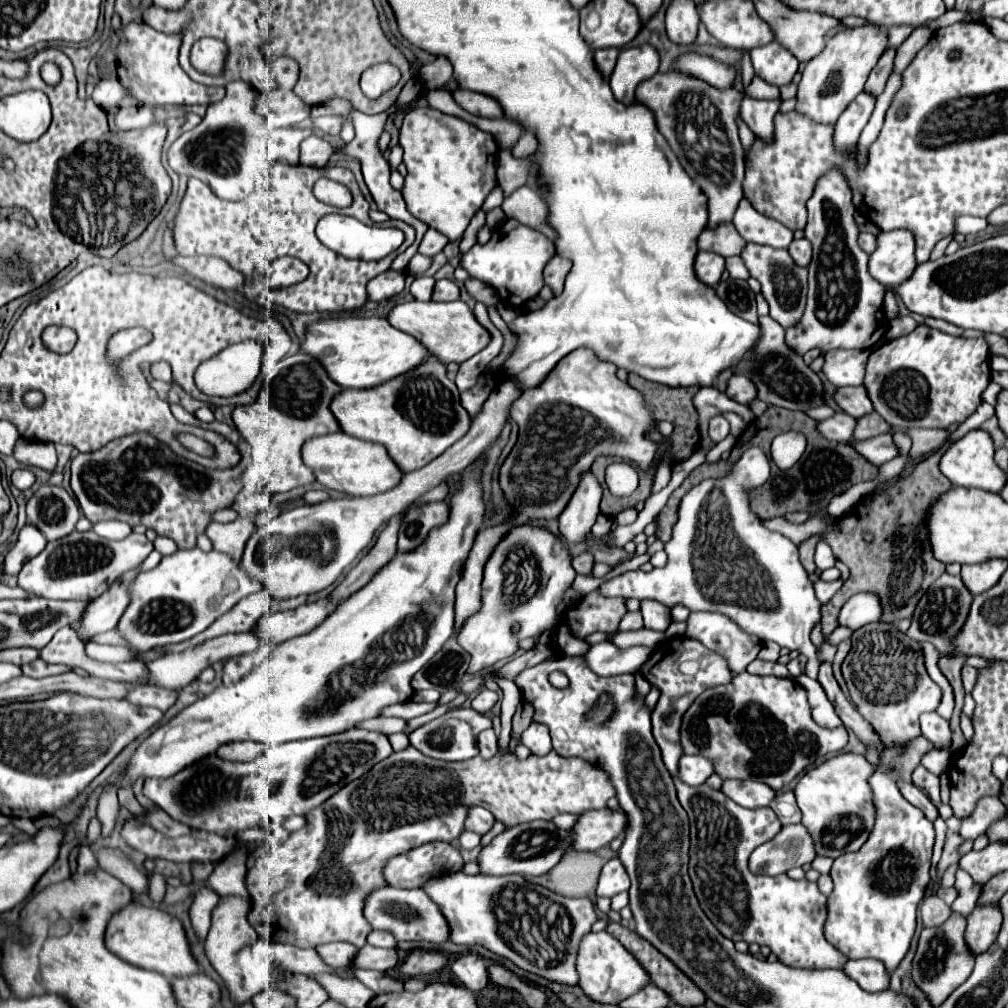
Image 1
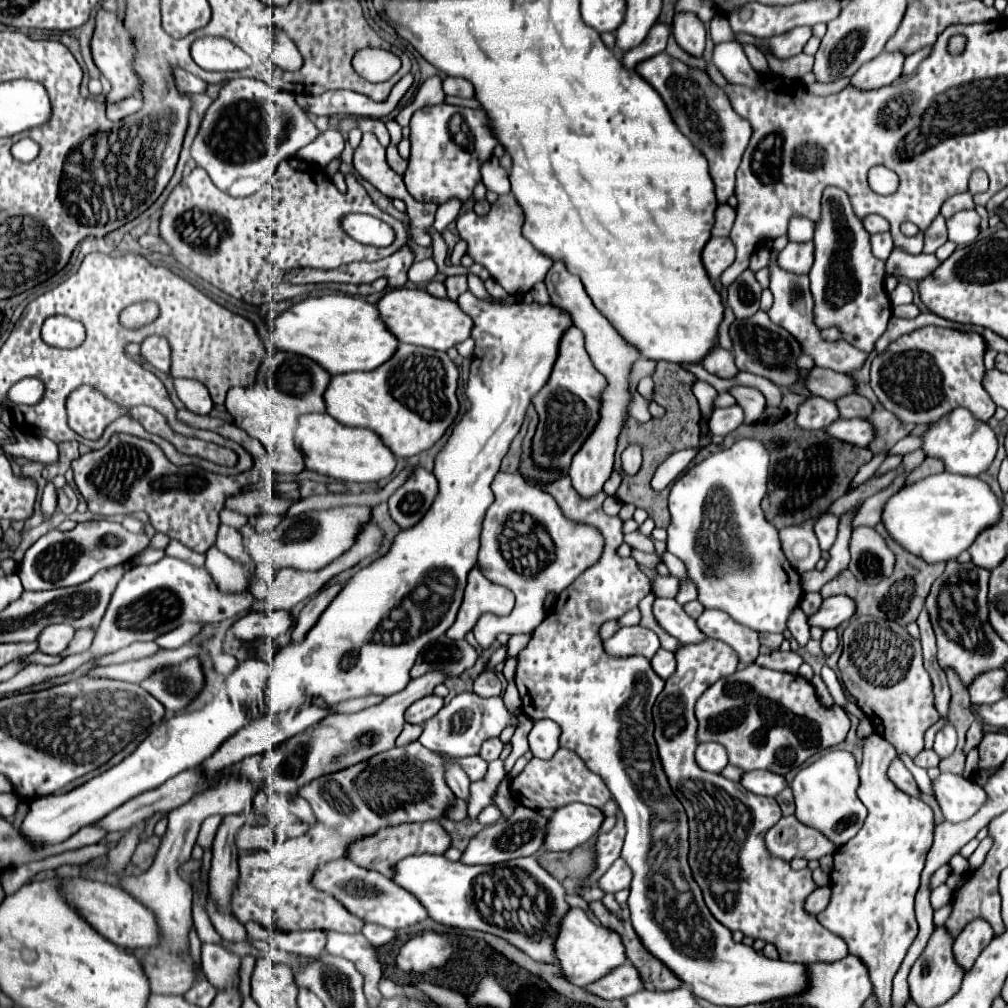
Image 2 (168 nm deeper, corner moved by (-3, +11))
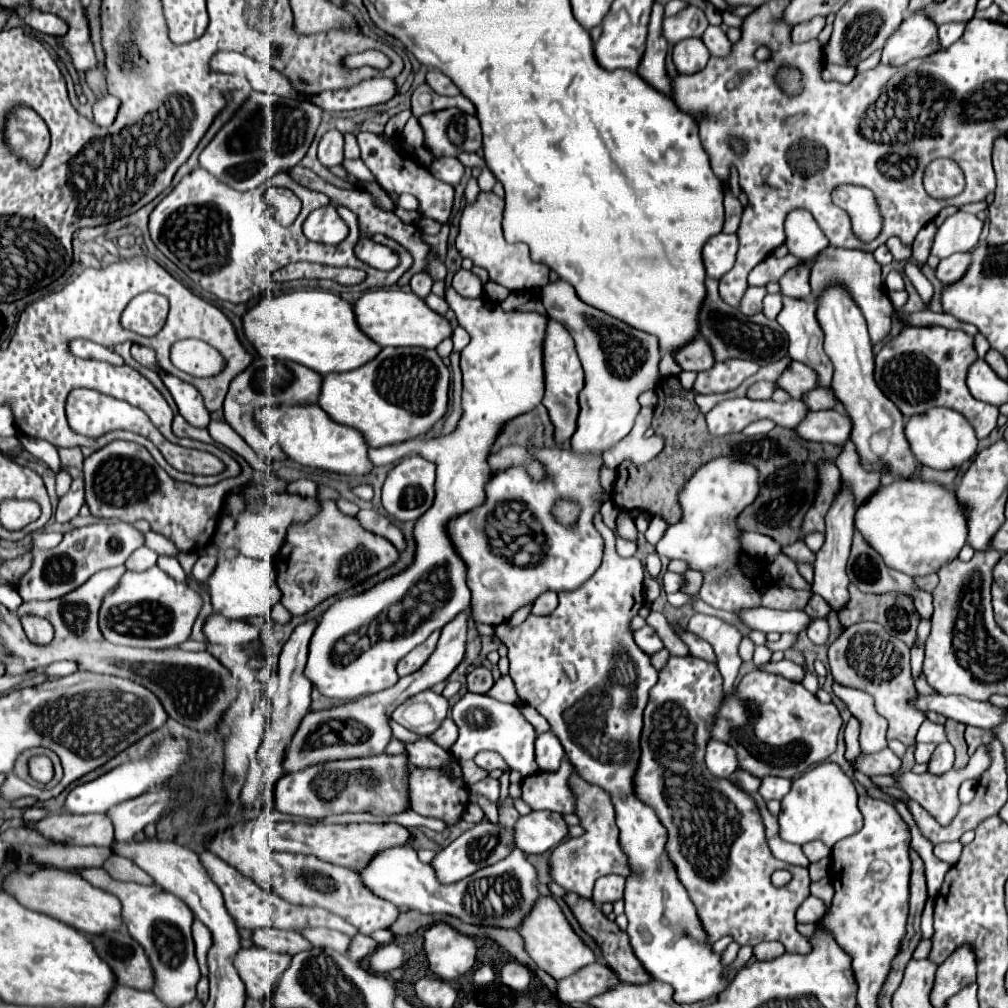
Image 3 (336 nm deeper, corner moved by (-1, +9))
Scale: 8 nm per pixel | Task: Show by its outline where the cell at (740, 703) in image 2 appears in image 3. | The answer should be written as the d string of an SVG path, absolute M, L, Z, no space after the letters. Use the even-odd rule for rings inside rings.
M755 669L741 679L741 683L735 687L735 693L725 695L711 729L711 739L731 745L737 751L739 767L759 779L765 775L791 779L805 773L811 765L827 761L827 757L837 749L837 735L841 725L843 721L839 709L833 703L821 703L801 683Z

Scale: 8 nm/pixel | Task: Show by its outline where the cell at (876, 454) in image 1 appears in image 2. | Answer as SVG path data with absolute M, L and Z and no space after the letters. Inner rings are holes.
M839 417L839 421L831 423L825 429L825 433L829 433L831 437L835 437L839 441L847 441L847 443L859 445L859 447L867 447L869 441L873 439L873 427L865 419L843 419L843 417Z

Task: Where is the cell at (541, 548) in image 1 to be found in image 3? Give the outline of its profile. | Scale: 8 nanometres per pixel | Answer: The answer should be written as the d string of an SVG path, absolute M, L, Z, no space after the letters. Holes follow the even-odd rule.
M535 449L531 453L547 467L551 481L533 483L521 467L495 473L489 481L489 487L485 487L487 501L449 523L453 545L467 563L467 583L473 595L471 617L475 623L485 623L491 627L507 623L515 611L531 605L541 593L549 589L563 591L581 587L581 583L585 583L603 561L605 543L593 525L593 511L599 509L597 501L605 493L605 489L601 489L597 483L597 463L593 463L593 459L577 459L577 455L573 455L569 449ZM559 499L575 501L579 505L581 511L575 523L565 525L553 515L555 503Z

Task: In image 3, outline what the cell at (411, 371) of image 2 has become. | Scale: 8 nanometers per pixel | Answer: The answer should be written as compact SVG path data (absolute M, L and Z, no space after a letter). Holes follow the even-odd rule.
M385 347L365 367L323 377L319 407L337 423L357 429L373 449L425 437L447 413L449 367L433 349Z

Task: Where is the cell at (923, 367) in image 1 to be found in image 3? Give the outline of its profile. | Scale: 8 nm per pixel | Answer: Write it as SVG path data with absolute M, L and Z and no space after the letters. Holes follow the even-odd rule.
M931 327L901 329L875 357L875 381L885 397L889 397L905 419L923 415L933 407L949 407L969 419L979 439L987 437L995 425L999 409L973 399L967 387L967 371L977 361L973 337L963 331Z

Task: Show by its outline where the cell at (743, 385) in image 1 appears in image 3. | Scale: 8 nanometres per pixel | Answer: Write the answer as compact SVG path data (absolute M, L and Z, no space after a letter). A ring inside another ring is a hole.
M697 337L693 343L681 347L675 353L677 363L685 369L685 371L709 371L715 365L715 357L713 357L713 349L709 347L707 339Z

